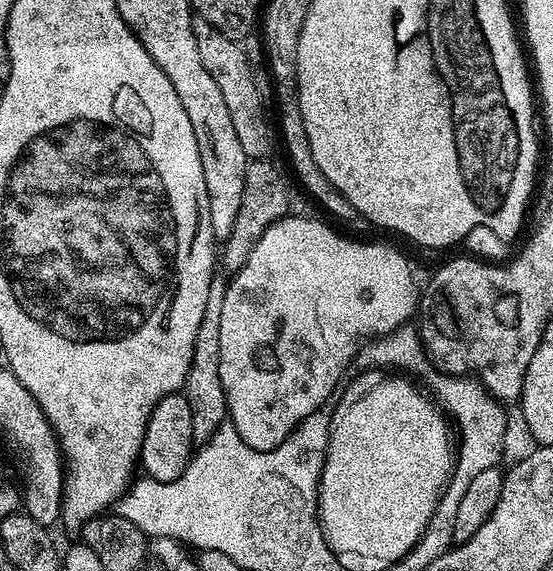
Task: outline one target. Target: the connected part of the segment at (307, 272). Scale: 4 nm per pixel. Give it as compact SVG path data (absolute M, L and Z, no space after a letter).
M287 214L272 225L256 242L252 254L238 272L233 273L232 279L226 285L224 311L220 313L220 382L226 391L226 411L229 423L244 438L248 446L261 452L271 452L279 448L293 434L294 429L308 418L316 409L327 403L330 395L335 395L334 387L338 379L351 367L355 354L363 344L371 338L388 336L396 329L403 327L406 320L418 308L418 284L414 281L414 272L410 264L394 248L386 244L361 244L358 240L349 240L338 232L333 232L322 220L313 220L310 216L294 216Z

